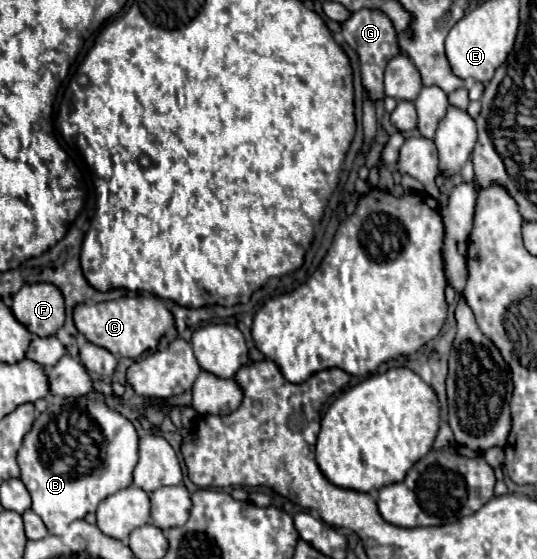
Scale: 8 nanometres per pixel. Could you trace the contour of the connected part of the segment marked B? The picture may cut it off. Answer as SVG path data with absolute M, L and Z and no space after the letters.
M90 397L50 399L50 401L48 401L48 409L46 409L44 413L38 413L38 415L36 415L36 419L34 419L34 423L32 423L32 429L24 435L22 447L20 447L20 451L18 451L18 465L20 465L20 471L22 471L20 479L22 479L22 483L26 485L30 497L32 497L32 511L44 521L44 525L48 527L48 531L50 531L52 535L62 535L62 533L66 531L66 527L68 527L72 521L84 519L86 513L94 513L96 507L98 507L98 503L100 503L102 499L106 499L108 495L112 495L112 493L116 493L116 491L120 491L120 489L124 489L124 487L128 487L128 485L132 485L132 471L134 471L134 467L136 467L136 461L138 461L138 433L136 433L132 421L128 421L124 415L120 415L118 411L114 411L112 407L108 407L106 403L94 401L94 399L90 399Z

